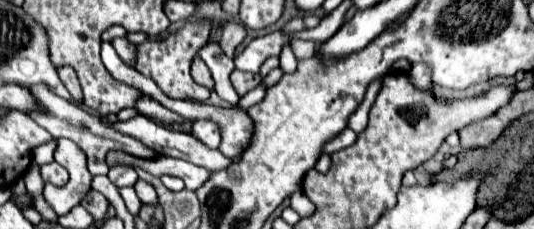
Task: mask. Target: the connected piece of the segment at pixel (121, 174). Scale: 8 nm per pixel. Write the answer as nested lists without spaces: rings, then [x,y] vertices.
[[[127,165],[111,167],[107,173],[107,177],[118,188],[133,186],[138,179],[135,169]]]

